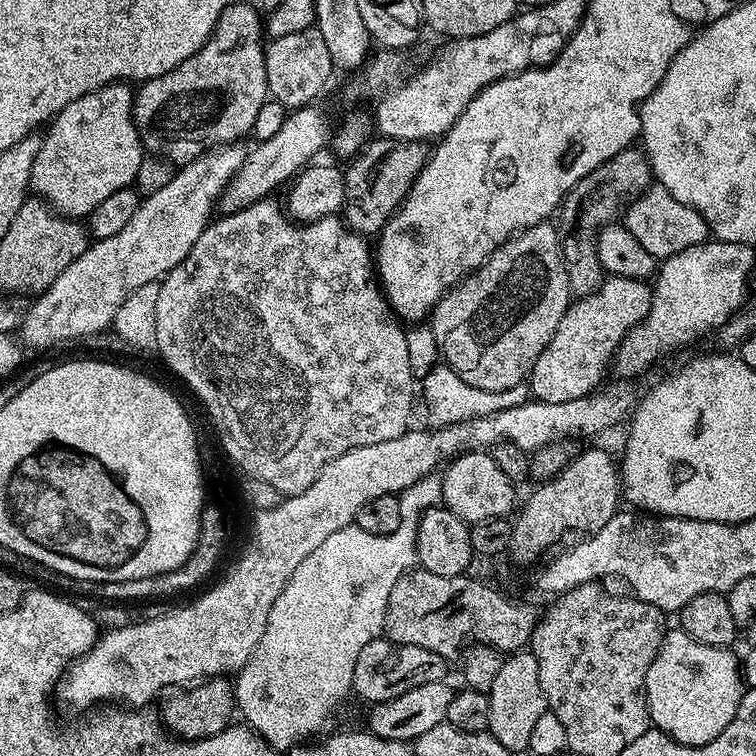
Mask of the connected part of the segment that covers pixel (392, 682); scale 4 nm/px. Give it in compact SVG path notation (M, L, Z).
M387 638L371 640L366 642L362 654L358 654L358 662L354 662L352 692L368 700L369 705L381 704L390 698L398 698L398 694L406 694L406 690L414 690L414 686L444 680L448 672L444 664L447 664L445 657L422 650L422 646L394 644Z

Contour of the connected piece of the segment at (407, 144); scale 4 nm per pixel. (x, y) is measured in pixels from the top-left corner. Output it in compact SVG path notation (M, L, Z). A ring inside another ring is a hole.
M376 138L359 156L351 157L347 161L348 168L343 169L346 198L342 219L348 231L359 232L365 238L380 233L406 198L410 186L416 181L416 175L428 161L429 151L429 145L418 140Z

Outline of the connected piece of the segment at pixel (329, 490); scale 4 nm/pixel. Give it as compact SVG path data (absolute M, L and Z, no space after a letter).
M620 382L617 388L604 386L582 398L557 404L543 404L541 400L532 398L518 406L498 410L489 416L463 420L461 424L445 424L437 427L437 432L409 430L398 438L390 438L390 442L358 446L334 458L320 471L318 478L314 478L314 482L306 486L306 490L293 496L284 496L280 504L272 509L255 513L256 521L252 524L252 537L248 540L248 549L241 554L240 561L233 566L232 573L221 584L214 585L209 592L201 591L201 596L193 604L184 604L165 616L156 616L153 620L142 621L141 624L140 621L134 622L125 628L107 629L85 656L79 656L65 668L64 675L60 677L54 689L55 695L60 695L61 702L68 708L80 708L83 704L94 703L95 700L121 700L124 703L121 705L140 710L151 705L148 703L152 699L155 701L165 690L172 690L177 686L191 686L201 680L211 680L214 676L239 672L250 658L250 654L254 654L262 638L262 630L266 626L270 606L274 606L274 598L282 594L294 570L302 566L302 558L306 558L306 554L314 554L314 550L318 550L318 546L322 546L322 542L326 542L330 534L349 527L355 521L358 510L366 506L366 502L371 502L373 498L405 492L416 484L416 481L435 473L445 463L444 456L452 458L467 450L488 450L505 442L532 454L551 445L557 439L555 436L560 436L563 432L581 432L584 436L596 436L599 432L614 427L624 415L625 419L633 411L638 396L637 393L632 393L632 388L628 384L631 383Z

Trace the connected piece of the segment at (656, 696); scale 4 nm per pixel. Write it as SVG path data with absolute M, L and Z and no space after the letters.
M682 630L665 631L650 670L646 670L646 702L651 727L691 748L701 748L734 718L746 691L742 664L731 647L704 645Z

